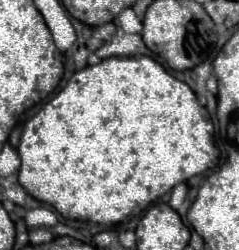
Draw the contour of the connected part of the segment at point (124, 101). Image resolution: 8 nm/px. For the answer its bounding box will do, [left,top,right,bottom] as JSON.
[17,56,219,227]

